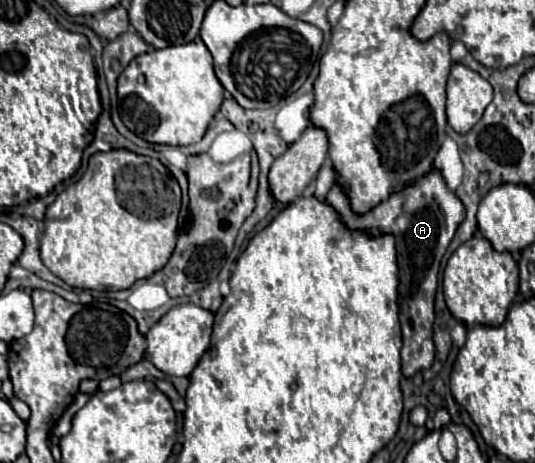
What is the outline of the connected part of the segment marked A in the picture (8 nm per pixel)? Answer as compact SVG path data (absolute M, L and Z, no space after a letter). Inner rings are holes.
M435 169L431 173L427 173L427 177L423 177L423 181L417 181L415 185L409 185L403 189L403 193L393 193L389 197L389 201L383 201L381 205L377 205L373 211L369 211L367 215L355 215L351 211L351 205L347 201L347 195L341 191L339 185L333 185L329 195L327 195L327 203L335 209L335 213L339 215L339 219L343 221L343 225L347 229L355 229L355 231L365 231L371 237L381 237L381 235L393 235L395 237L395 245L397 245L397 263L399 263L399 287L397 287L397 303L399 303L399 321L401 321L401 335L403 335L403 347L401 347L401 373L405 377L413 377L417 371L429 369L433 359L435 359L435 345L433 345L433 299L439 284L439 263L441 257L449 245L449 241L455 235L455 229L459 227L459 223L463 221L463 203L455 197L455 193L451 193L451 189L447 189L447 185L443 185L443 181L439 181L439 173L435 173Z

